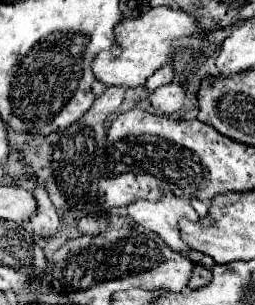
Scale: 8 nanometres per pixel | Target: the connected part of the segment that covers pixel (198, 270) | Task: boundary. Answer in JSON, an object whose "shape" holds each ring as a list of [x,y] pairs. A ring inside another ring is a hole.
{"shape":[[[195,265],[193,277],[191,277],[191,281],[189,281],[189,289],[201,289],[201,287],[205,287],[211,279],[213,279],[213,273],[211,273],[207,267]]]}

